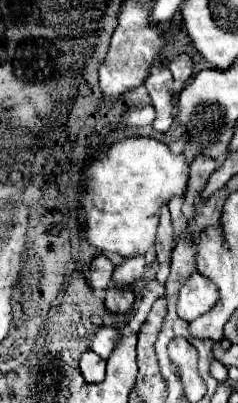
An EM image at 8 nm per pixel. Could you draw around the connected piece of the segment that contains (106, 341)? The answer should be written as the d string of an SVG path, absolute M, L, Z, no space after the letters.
M98 327L96 335L92 337L92 351L96 355L100 355L102 359L108 359L108 355L112 353L112 349L116 347L120 337L120 331L114 327Z

